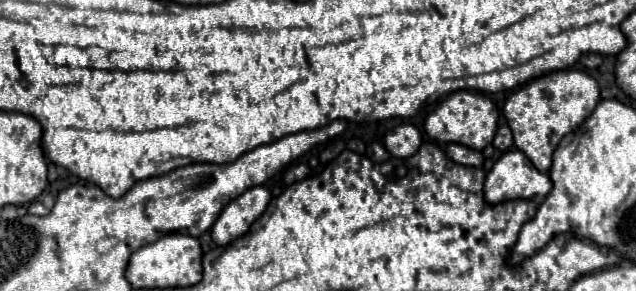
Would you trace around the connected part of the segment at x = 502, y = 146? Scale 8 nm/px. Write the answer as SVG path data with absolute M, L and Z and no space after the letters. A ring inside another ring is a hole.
M502 125L498 131L496 131L496 137L494 137L494 147L500 149L500 151L508 151L512 149L514 141L512 141L512 135L510 135L510 127L508 125Z

